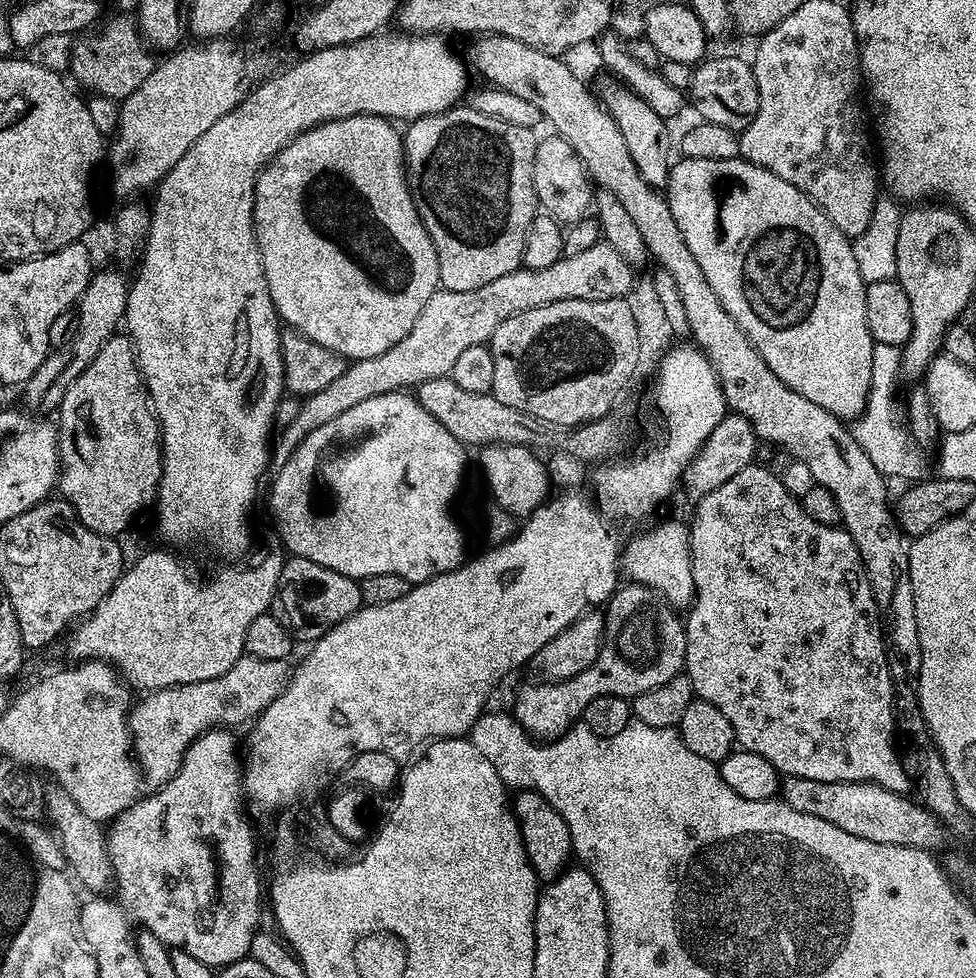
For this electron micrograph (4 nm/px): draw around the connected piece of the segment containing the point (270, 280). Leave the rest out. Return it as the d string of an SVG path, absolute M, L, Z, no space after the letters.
M351 116L331 120L298 133L277 156L269 160L268 165L256 178L252 217L266 286L276 307L276 315L289 329L301 332L308 340L318 342L318 346L326 346L326 350L343 356L348 362L386 354L386 350L390 350L394 342L402 342L402 338L410 334L418 314L422 314L422 306L426 306L426 302L430 302L432 295L440 288L438 254L434 250L430 234L426 234L426 226L422 226L422 218L412 201L408 179L404 173L404 142L398 128L396 132L396 128L395 123L389 122L383 116Z

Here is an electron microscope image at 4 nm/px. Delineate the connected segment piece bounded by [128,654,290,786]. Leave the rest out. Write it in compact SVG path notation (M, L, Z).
M243 655L240 661L226 674L218 678L210 678L206 682L190 682L189 684L176 684L173 688L158 688L147 693L145 700L137 699L133 703L128 714L128 734L132 738L132 750L134 759L142 773L145 785L159 786L173 780L176 772L182 766L182 758L188 747L194 743L204 732L210 728L231 729L232 724L244 724L255 721L256 717L264 712L278 694L288 684L290 675L289 665L282 660L267 660L266 658L254 658Z

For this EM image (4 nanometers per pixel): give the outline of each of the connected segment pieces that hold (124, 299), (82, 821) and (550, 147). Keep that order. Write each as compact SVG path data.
M100 272L93 275L92 280L86 286L86 290L78 301L78 315L76 318L76 333L74 338L66 346L66 350L49 351L47 358L34 370L34 374L23 385L24 400L29 409L39 410L48 414L48 411L59 409L62 398L68 387L90 366L92 359L98 354L98 350L121 327L124 320L124 311L128 305L129 277L124 277L120 272Z
M59 786L49 787L45 791L44 807L47 819L53 820L51 823L54 825L56 835L60 838L60 845L64 851L64 856L68 859L71 875L81 885L84 883L92 891L92 894L107 893L104 891L113 887L114 877L112 863L108 857L106 832L101 821L89 818L83 810L79 809L78 802L74 802L74 798L70 794L66 794L66 790Z
M548 134L545 140L537 139L532 177L537 205L561 225L571 226L583 221L587 212L589 215L594 204L594 184L570 142L555 134Z

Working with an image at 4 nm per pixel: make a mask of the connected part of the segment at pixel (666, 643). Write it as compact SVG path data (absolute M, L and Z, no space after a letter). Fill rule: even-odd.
M633 582L625 583L625 585L625 588L624 585L617 587L612 593L611 600L607 601L604 612L604 641L594 663L586 670L582 670L582 674L564 680L561 684L532 682L532 685L521 694L515 711L525 729L532 730L532 727L543 716L552 716L553 733L563 734L583 717L586 706L590 706L594 698L599 696L635 698L638 694L646 694L646 690L654 690L654 686L662 686L662 682L670 682L670 678L684 672L684 659L686 658L684 620L676 617L677 613L646 585Z

